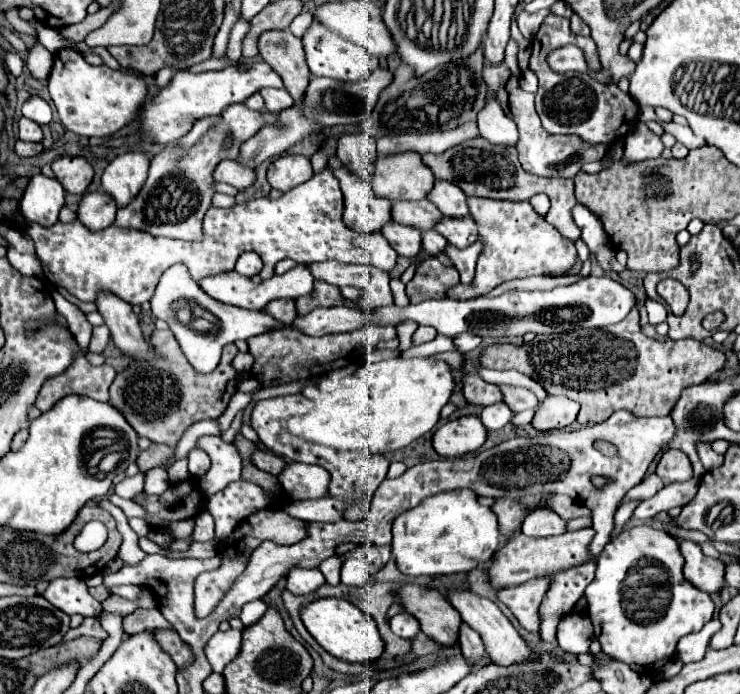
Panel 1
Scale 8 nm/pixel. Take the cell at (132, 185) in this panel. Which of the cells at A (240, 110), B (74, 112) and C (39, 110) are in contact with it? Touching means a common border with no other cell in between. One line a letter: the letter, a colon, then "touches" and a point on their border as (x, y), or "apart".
A: touches (140, 189)
B: apart
C: apart

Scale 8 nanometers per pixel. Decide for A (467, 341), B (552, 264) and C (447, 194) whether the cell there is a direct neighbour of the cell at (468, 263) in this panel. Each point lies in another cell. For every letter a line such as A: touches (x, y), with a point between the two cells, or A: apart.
A: apart
B: touches (475, 266)
C: apart

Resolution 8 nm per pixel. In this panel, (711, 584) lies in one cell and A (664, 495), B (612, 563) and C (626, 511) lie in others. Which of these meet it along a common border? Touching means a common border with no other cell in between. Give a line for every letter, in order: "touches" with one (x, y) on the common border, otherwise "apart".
A: apart
B: touches (685, 576)
C: apart

